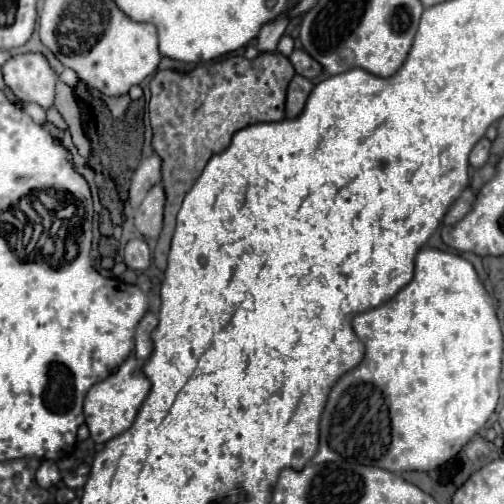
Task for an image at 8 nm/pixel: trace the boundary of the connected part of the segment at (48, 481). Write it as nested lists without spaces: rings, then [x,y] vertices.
[[[41,462],[41,466],[37,468],[37,474],[35,474],[35,482],[41,486],[41,488],[51,488],[55,486],[57,482],[61,480],[61,474],[59,474],[59,468],[55,462]]]

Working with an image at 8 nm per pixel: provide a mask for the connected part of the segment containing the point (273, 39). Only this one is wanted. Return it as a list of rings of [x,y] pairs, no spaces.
[[[279,16],[279,20],[275,20],[275,24],[265,24],[263,32],[259,32],[259,36],[257,36],[257,50],[259,52],[275,52],[277,42],[285,32],[287,22],[289,22],[289,16]]]

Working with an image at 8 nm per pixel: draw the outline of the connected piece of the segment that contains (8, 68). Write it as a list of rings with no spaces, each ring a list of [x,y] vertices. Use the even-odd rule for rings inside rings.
[[[41,52],[13,54],[3,66],[3,80],[15,94],[15,98],[25,102],[37,102],[43,108],[53,106],[53,94],[57,84],[57,74],[49,60]]]

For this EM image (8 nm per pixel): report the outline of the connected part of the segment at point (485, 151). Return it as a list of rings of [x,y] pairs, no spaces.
[[[483,138],[483,140],[479,140],[475,144],[475,148],[473,148],[471,156],[469,156],[469,162],[471,162],[473,168],[481,168],[481,166],[487,164],[487,160],[489,160],[489,148],[491,148],[491,142],[487,138]]]

